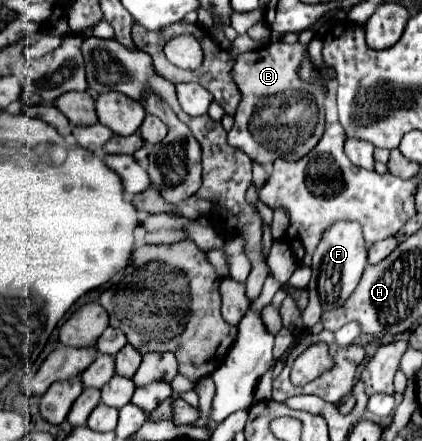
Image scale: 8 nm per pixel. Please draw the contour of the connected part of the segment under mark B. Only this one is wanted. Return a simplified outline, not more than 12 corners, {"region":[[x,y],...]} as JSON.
{"region":[[303,44],[239,54],[227,140],[263,166],[325,132],[325,92]]}

